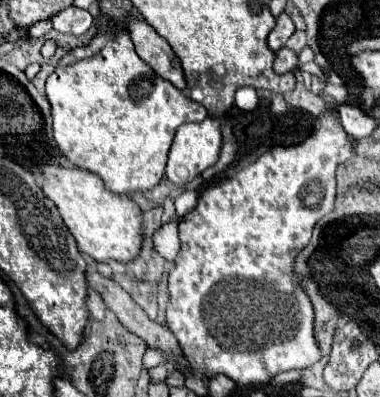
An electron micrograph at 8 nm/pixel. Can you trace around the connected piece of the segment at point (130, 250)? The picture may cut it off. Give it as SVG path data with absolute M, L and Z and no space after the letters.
M45 164L41 166L41 174L41 190L49 200L53 200L53 204L61 212L61 218L69 228L71 236L77 240L81 252L89 254L97 262L129 262L139 254L143 218L139 206L131 198L109 192L103 180L87 170Z

